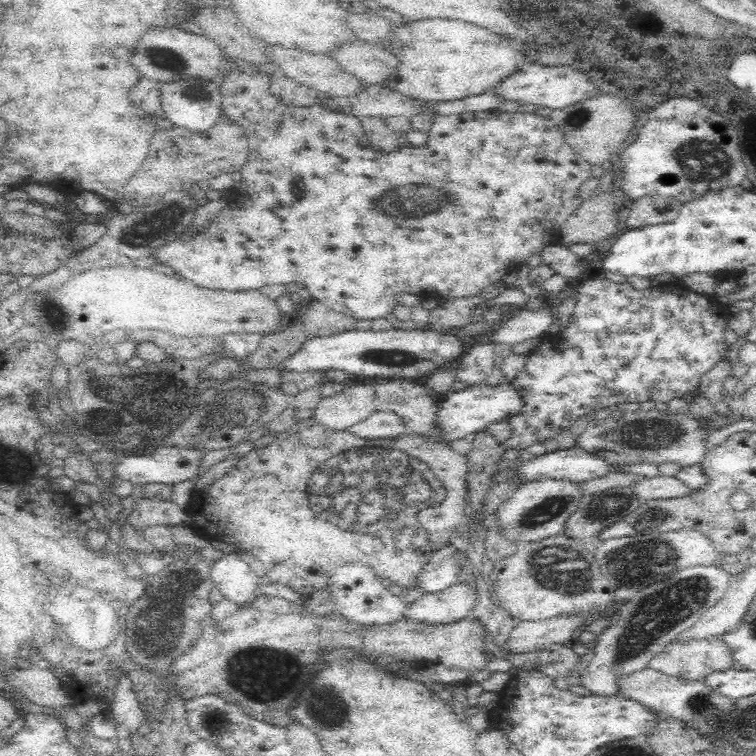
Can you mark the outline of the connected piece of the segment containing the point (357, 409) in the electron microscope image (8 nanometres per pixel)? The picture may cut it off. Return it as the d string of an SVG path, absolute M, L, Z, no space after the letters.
M346 385L344 392L322 398L314 406L314 421L331 431L346 431L374 411L372 385Z

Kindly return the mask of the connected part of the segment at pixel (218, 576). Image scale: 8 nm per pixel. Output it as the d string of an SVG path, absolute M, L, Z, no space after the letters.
M239 550L212 561L209 573L213 586L238 606L252 603L260 596L259 571L248 565L245 555Z

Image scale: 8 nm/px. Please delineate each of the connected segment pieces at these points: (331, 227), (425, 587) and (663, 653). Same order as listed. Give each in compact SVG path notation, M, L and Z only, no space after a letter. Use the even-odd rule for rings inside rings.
M226 57L224 61L226 70L218 74L221 107L226 116L242 126L248 137L249 157L247 163L239 170L240 182L236 183L233 189L234 194L229 200L229 206L222 208L217 216L210 219L208 228L194 236L178 237L152 255L159 262L158 267L176 276L184 276L184 279L198 284L199 287L240 292L253 291L270 284L286 284L289 288L304 291L308 299L320 301L332 310L347 315L351 318L351 323L360 320L373 321L392 313L392 308L400 304L396 300L396 294L400 292L415 294L429 302L443 301L474 297L489 284L500 279L512 278L518 266L526 263L529 257L535 254L540 256L544 246L559 243L561 227L582 202L578 198L578 188L588 176L588 162L564 141L562 129L554 125L550 119L536 113L507 113L492 109L436 116L426 135L417 140L416 147L400 148L400 152L392 152L392 160L388 162L388 156L380 156L364 149L366 132L354 115L329 111L320 103L311 107L286 106L270 95L270 69L253 66L238 58ZM338 162L340 162L340 174L336 174L332 166L316 166L316 164L338 164Z
M451 544L448 546L441 545L430 553L428 562L414 578L416 591L434 594L454 585L456 581L456 572L460 570L460 555L464 554L458 553Z
M720 636L685 643L668 643L650 660L649 668L668 676L702 680L711 673L733 669L730 649Z

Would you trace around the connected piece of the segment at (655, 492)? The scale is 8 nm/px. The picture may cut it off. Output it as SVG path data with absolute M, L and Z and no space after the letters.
M670 471L656 476L643 478L632 482L628 489L643 501L658 500L660 498L676 498L690 492L680 480L674 478Z

